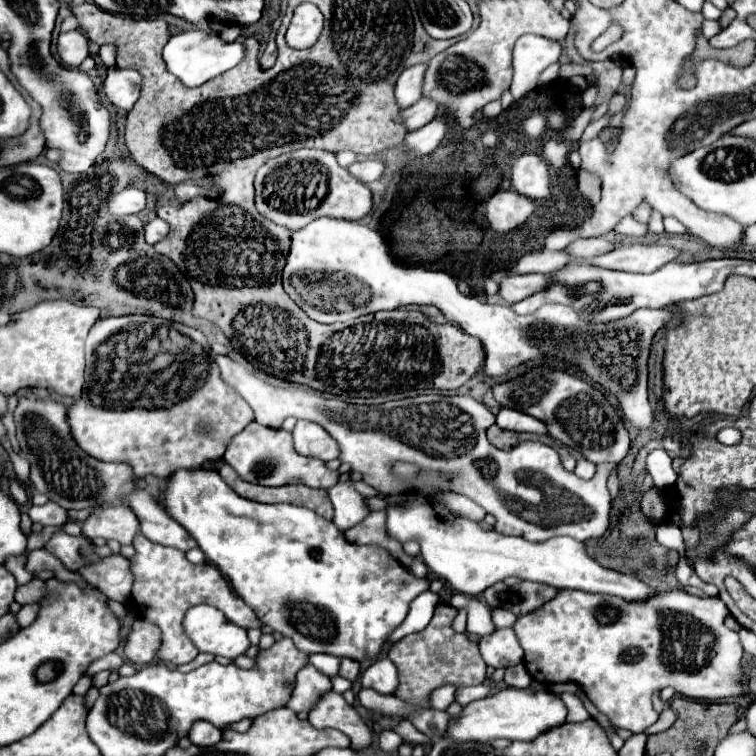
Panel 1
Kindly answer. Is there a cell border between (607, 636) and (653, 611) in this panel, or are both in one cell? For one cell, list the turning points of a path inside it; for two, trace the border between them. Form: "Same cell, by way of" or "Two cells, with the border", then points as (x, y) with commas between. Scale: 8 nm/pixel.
Same cell, by way of (633, 629)

